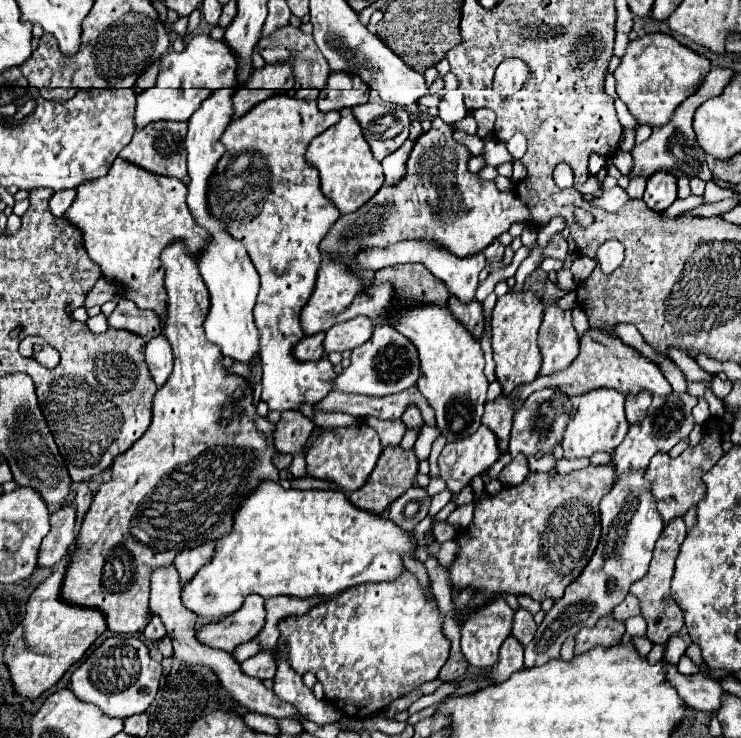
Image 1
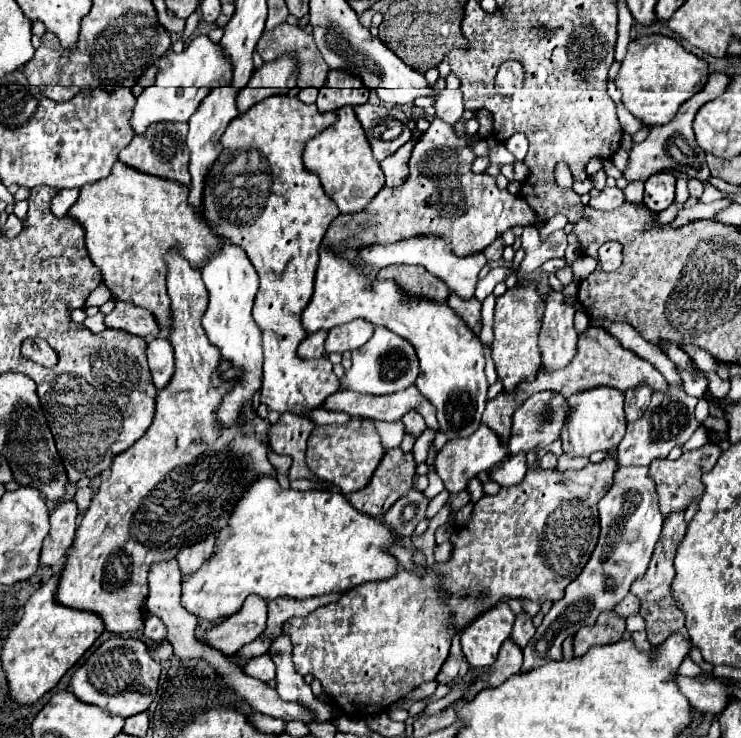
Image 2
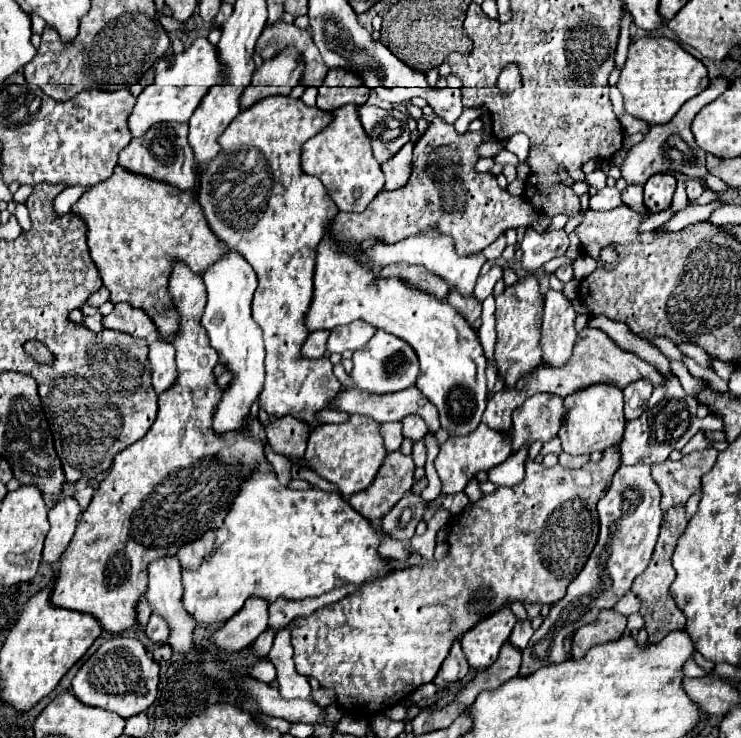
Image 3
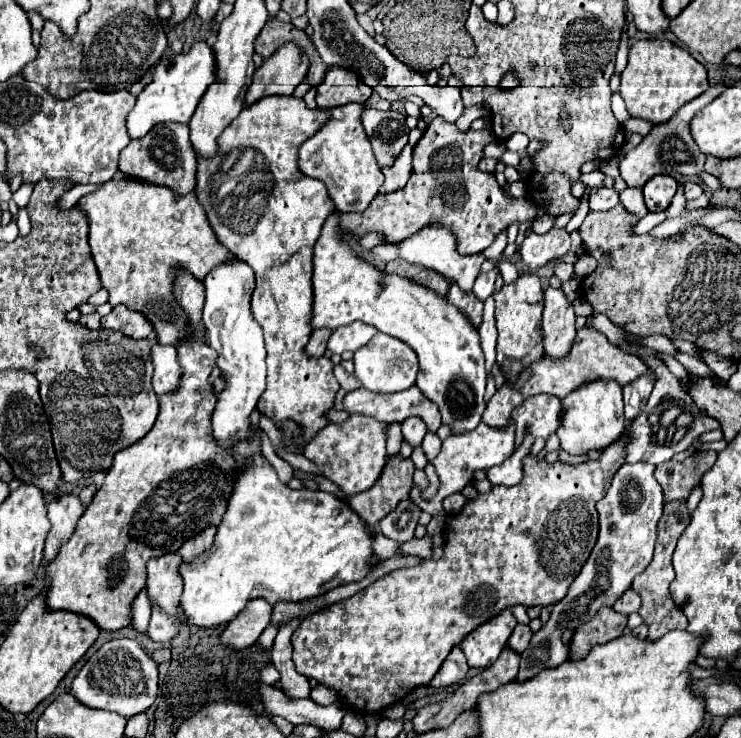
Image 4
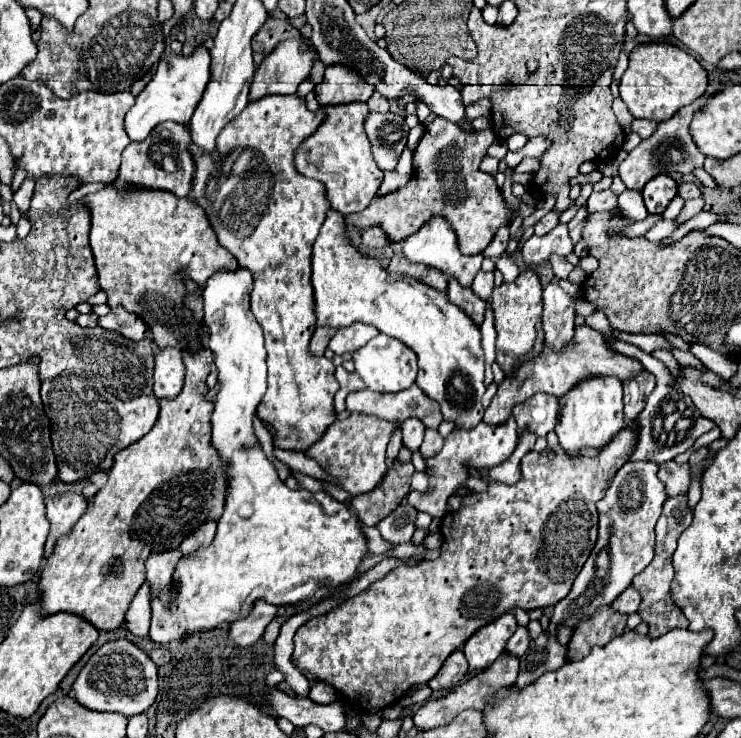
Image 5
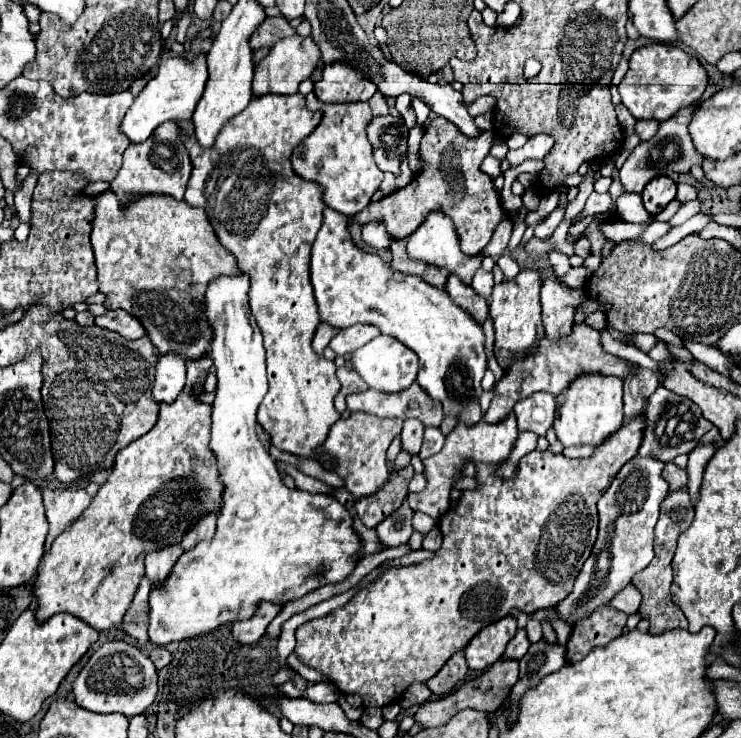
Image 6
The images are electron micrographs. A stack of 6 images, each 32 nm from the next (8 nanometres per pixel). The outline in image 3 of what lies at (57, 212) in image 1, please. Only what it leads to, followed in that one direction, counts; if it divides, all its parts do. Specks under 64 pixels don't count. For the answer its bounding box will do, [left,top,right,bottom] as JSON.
[54,186,91,212]

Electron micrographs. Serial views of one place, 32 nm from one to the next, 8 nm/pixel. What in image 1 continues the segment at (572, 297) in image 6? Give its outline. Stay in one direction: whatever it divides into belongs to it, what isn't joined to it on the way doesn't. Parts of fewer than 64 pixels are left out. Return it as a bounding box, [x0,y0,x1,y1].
[538,302,578,375]

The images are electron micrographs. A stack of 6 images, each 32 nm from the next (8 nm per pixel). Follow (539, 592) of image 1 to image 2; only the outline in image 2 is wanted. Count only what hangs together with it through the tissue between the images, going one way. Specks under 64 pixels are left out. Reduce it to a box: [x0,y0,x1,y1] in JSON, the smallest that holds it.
[284,454,618,718]

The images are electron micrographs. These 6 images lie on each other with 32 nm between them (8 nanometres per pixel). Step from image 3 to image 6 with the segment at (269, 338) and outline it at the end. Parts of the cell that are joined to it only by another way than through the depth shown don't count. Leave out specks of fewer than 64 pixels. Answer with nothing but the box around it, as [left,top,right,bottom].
[176,92,340,470]

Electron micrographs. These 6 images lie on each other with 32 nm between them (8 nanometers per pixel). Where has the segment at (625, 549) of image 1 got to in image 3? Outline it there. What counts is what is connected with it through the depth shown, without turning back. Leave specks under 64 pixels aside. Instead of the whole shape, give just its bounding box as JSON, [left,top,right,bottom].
[520,464,662,678]

